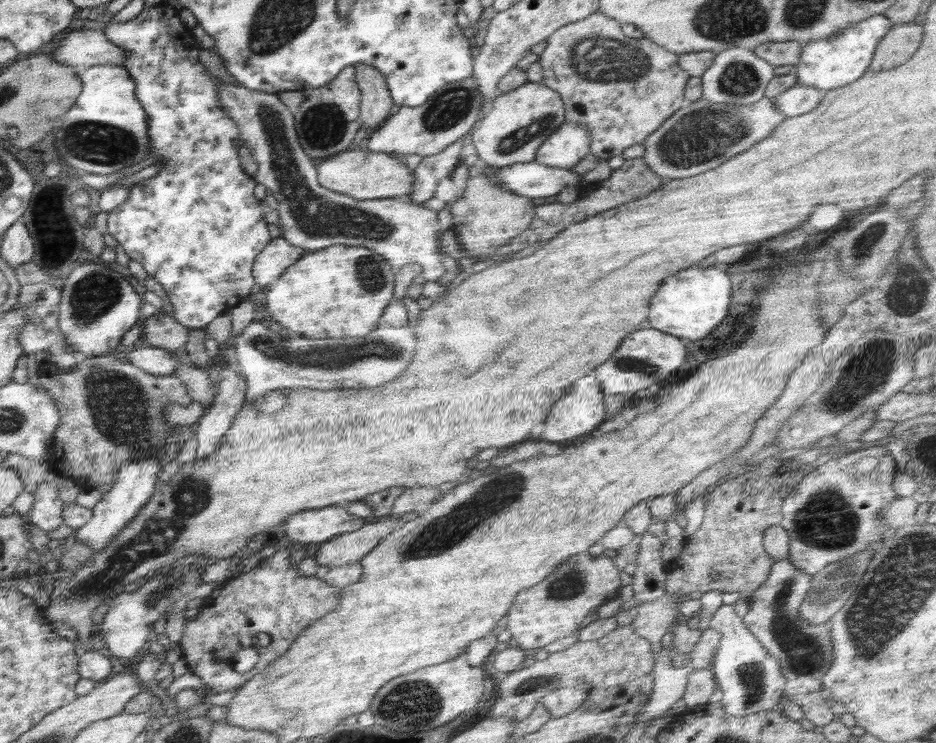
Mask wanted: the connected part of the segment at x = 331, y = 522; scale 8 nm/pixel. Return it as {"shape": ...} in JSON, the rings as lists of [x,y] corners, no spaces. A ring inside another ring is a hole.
{"shape":[[[334,504],[314,510],[292,514],[284,522],[284,532],[290,541],[327,542],[347,532],[354,532],[369,519],[349,514],[347,505]]]}

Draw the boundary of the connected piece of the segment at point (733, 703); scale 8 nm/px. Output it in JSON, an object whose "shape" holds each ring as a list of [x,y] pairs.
{"shape":[[[723,605],[710,620],[709,629],[722,634],[718,650],[709,665],[717,689],[724,694],[718,705],[734,716],[746,716],[774,708],[784,696],[783,689],[787,686],[787,679],[780,671],[780,661],[772,657],[748,631],[746,624],[735,613],[734,606]]]}

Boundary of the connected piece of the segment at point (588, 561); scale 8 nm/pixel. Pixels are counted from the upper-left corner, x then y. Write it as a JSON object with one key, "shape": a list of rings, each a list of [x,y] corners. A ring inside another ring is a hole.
{"shape":[[[588,551],[576,554],[556,566],[556,570],[539,584],[521,591],[508,610],[504,630],[516,639],[520,648],[542,648],[582,628],[594,608],[618,598],[623,587],[619,570],[605,555],[591,556]]]}

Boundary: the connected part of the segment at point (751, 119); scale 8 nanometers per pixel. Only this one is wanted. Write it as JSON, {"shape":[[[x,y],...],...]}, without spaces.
{"shape":[[[766,96],[749,106],[736,106],[722,102],[698,100],[677,110],[664,124],[649,135],[643,143],[646,165],[660,175],[664,182],[688,178],[724,164],[728,158],[752,148],[770,136],[786,116],[776,110]]]}

